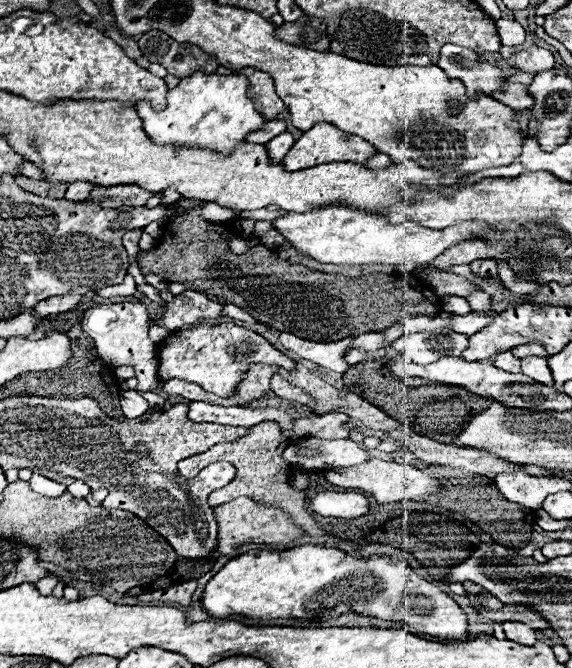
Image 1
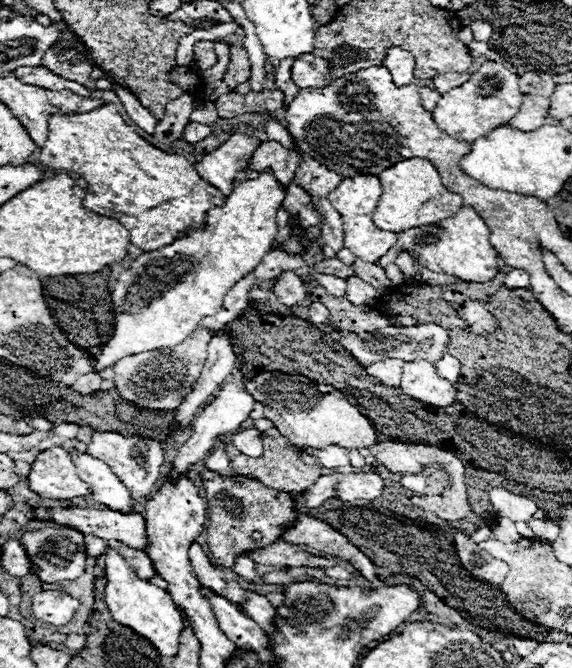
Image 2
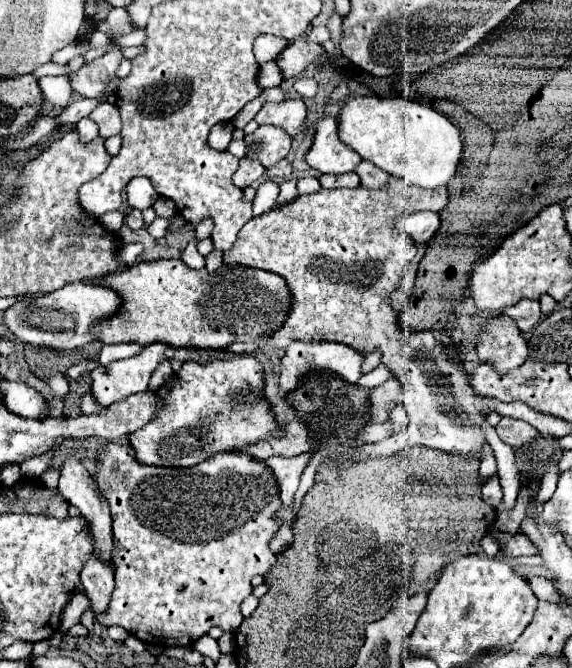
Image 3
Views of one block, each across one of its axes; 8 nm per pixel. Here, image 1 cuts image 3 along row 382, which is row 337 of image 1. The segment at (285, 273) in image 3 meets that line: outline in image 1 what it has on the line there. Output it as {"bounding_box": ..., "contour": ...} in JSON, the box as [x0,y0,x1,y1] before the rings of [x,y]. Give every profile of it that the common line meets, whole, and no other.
{"bounding_box":[392,328,468,364],"contour":[[[450,328],[428,330],[428,332],[408,332],[398,338],[392,348],[410,354],[416,364],[430,364],[442,356],[460,356],[466,350],[468,336],[456,334]]]}

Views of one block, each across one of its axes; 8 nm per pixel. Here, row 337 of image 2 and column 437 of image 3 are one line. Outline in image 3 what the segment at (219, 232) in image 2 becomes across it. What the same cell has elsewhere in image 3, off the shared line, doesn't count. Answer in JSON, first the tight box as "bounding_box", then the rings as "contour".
{"bounding_box":[338,98,462,190],"contour":[[[350,98],[340,112],[338,134],[350,150],[380,170],[430,190],[454,180],[462,156],[458,128],[440,112],[408,98]]]}

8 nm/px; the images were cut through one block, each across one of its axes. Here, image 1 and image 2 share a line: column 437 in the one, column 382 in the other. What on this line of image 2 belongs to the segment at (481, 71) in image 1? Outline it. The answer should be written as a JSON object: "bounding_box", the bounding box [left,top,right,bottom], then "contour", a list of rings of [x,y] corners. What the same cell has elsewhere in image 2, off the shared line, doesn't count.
{"bounding_box":[382,48,416,86],"contour":[[[390,48],[382,66],[390,68],[392,80],[398,86],[406,86],[414,80],[414,68],[416,68],[416,58],[412,52],[402,50],[402,48]]]}

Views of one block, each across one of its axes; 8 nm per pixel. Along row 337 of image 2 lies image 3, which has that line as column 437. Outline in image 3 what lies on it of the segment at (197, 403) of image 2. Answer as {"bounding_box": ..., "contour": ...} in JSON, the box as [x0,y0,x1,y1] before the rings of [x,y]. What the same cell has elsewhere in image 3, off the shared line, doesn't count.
{"bounding_box":[394,212,440,242],"contour":[[[412,212],[412,214],[402,214],[394,222],[394,230],[398,234],[408,236],[410,240],[418,242],[428,242],[434,232],[440,226],[440,216],[438,212]]]}

